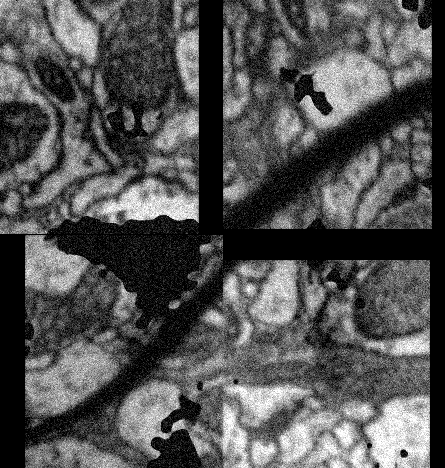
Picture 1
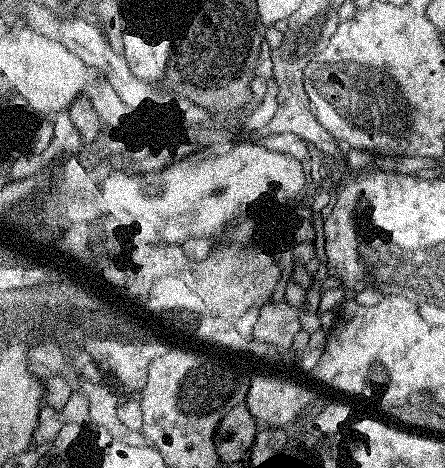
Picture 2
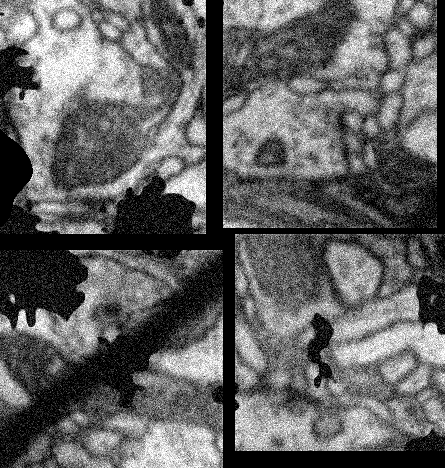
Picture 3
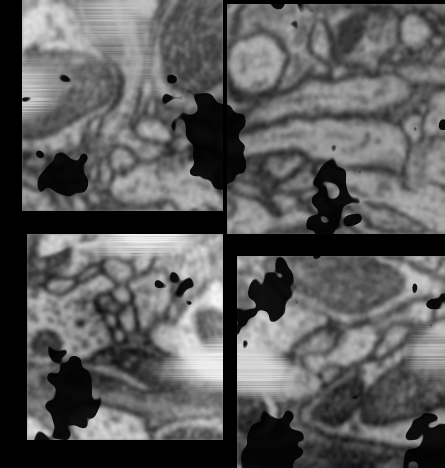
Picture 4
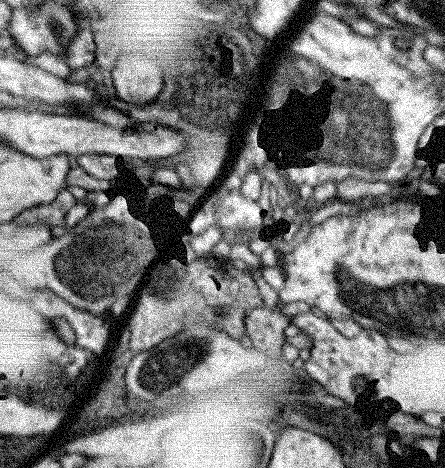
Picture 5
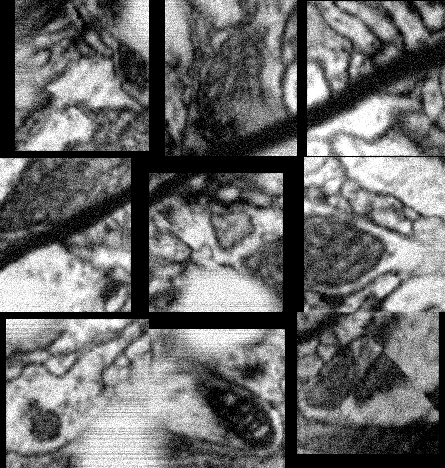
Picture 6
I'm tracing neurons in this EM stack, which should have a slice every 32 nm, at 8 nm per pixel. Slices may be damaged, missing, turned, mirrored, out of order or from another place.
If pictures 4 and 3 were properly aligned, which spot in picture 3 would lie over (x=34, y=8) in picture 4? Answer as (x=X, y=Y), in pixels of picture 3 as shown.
(x=79, y=43)

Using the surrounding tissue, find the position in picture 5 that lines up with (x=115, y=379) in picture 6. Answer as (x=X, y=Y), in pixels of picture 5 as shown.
(x=298, y=345)

